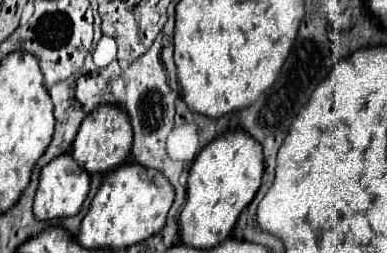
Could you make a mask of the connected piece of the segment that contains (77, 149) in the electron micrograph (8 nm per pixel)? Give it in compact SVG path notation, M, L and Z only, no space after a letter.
M99 106L83 120L83 124L77 132L77 138L73 142L71 156L87 172L105 174L105 172L115 170L119 164L123 164L127 160L127 156L131 152L131 144L133 144L133 132L131 132L131 124L129 124L129 116L117 106Z

